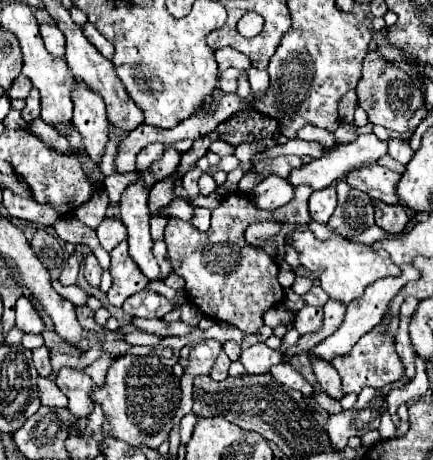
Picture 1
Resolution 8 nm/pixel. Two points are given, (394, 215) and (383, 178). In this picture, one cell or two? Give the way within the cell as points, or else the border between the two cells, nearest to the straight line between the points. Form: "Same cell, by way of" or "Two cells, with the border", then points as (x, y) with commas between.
Two cells, with the border (373, 201), (382, 201), (389, 205), (396, 205), (401, 203)

